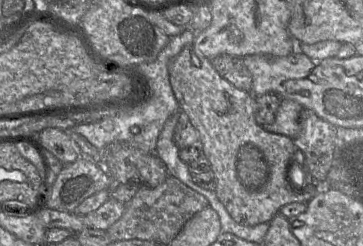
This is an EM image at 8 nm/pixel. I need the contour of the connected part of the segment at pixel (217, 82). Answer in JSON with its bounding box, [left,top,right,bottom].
[168,45,332,226]

